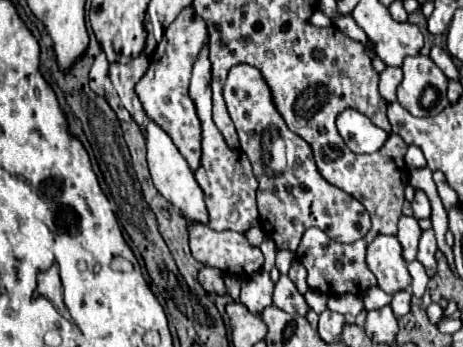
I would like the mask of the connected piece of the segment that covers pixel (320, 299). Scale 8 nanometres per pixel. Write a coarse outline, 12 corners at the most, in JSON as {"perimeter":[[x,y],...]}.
{"perimeter":[[316,290],[304,294],[316,314],[326,308],[326,298]]}

